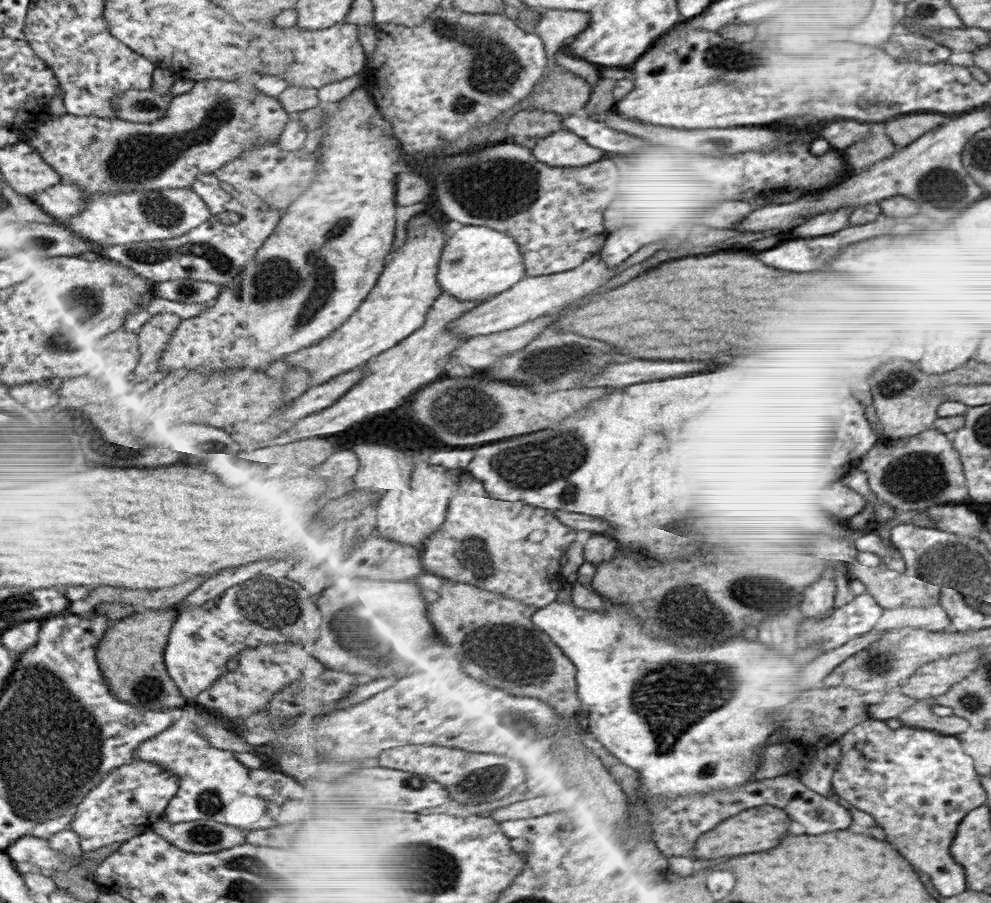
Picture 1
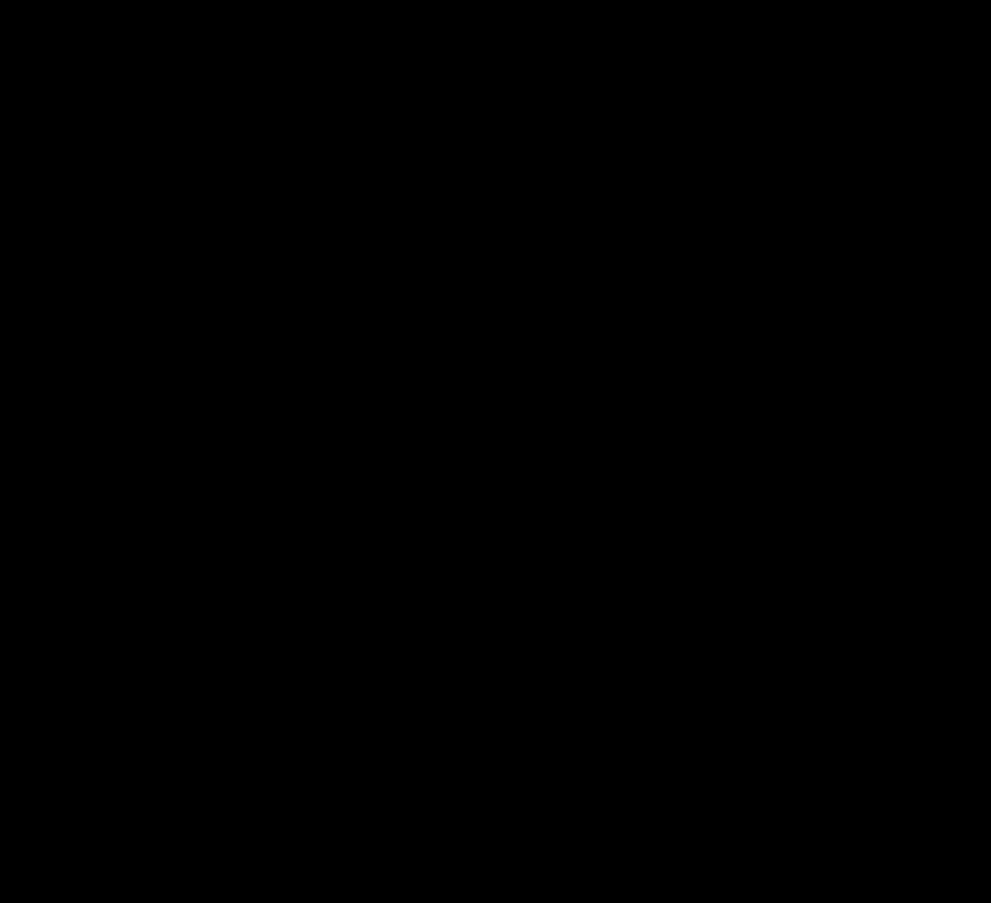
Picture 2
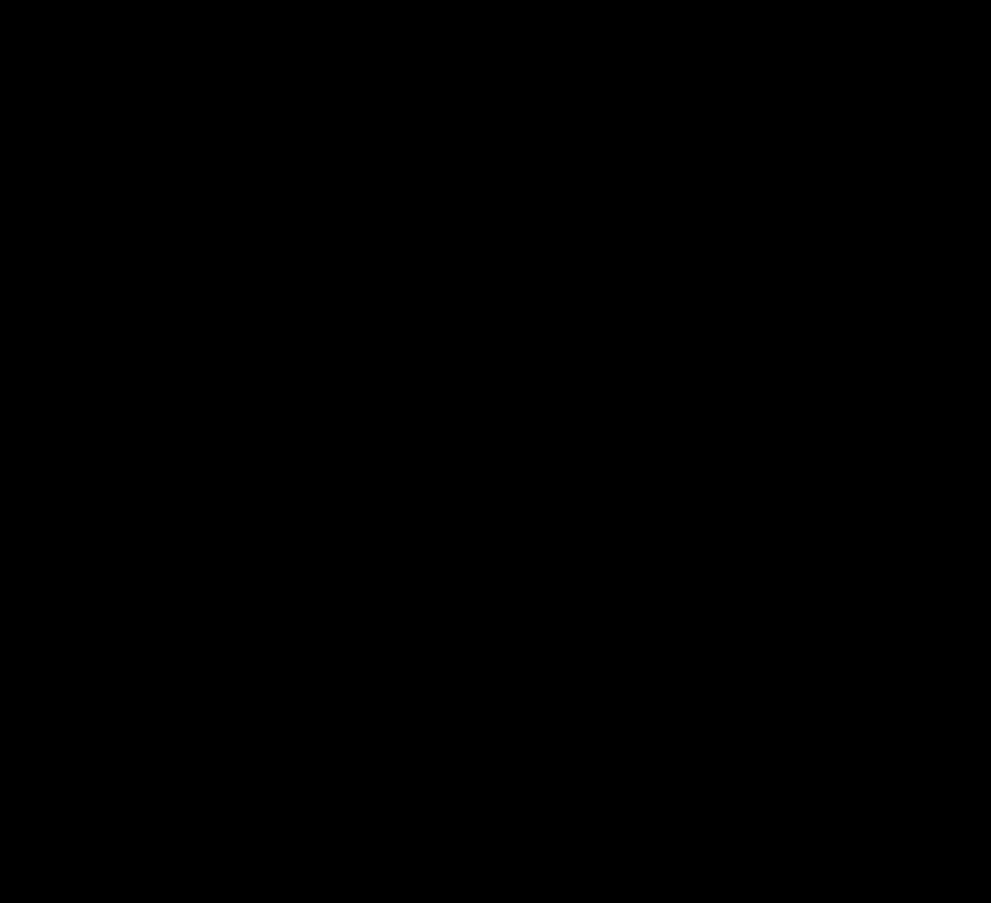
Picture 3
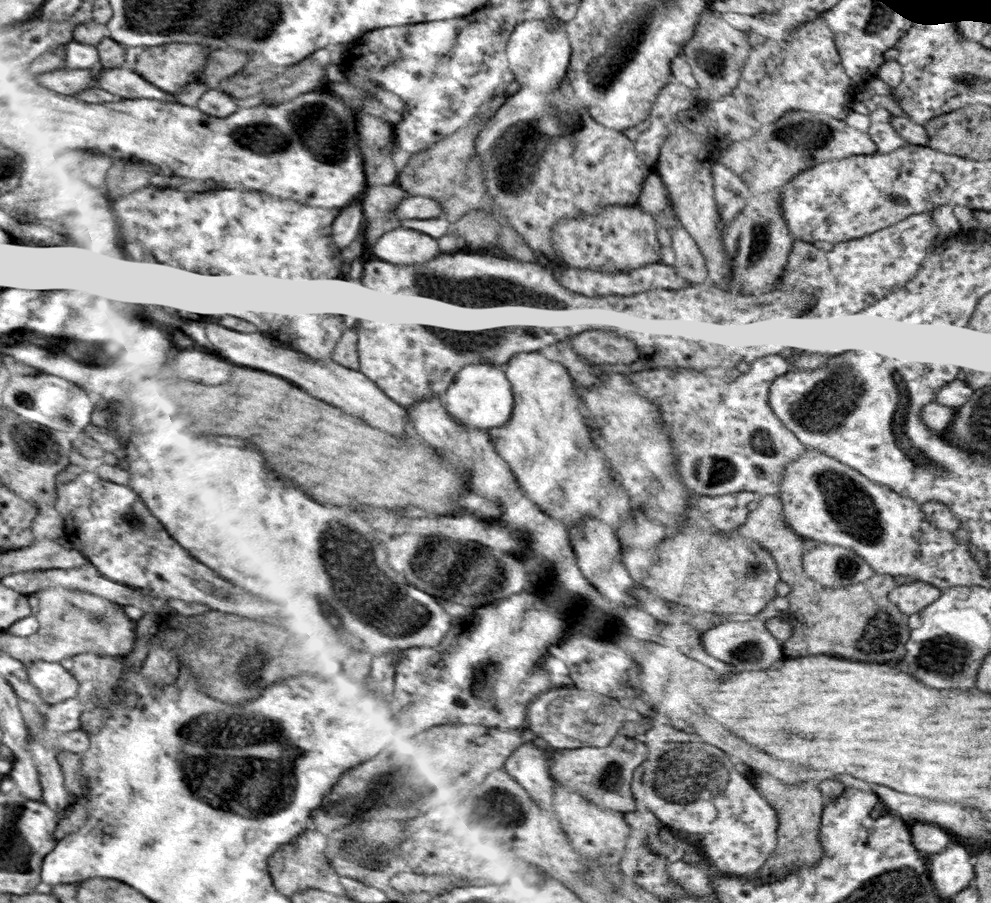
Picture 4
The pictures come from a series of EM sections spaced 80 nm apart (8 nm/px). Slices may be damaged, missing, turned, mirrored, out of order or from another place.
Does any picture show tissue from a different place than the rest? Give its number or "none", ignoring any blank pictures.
none

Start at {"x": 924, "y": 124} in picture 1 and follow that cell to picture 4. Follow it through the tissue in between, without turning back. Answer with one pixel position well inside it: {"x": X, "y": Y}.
{"x": 91, "y": 167}

